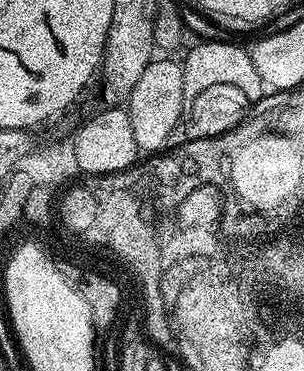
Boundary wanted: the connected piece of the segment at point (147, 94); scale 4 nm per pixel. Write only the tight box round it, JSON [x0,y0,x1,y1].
[127,56,187,151]

